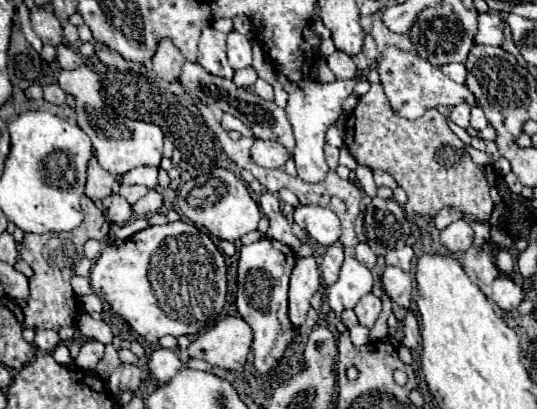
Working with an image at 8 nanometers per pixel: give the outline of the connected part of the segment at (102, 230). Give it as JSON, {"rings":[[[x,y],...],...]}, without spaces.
{"rings":[[[87,197],[81,199],[81,207],[83,207],[83,213],[85,213],[85,219],[77,229],[73,229],[69,233],[69,239],[71,239],[71,243],[77,251],[77,257],[81,257],[85,241],[101,239],[101,237],[109,235],[109,223],[105,221],[105,215],[101,213],[101,209]]]}

